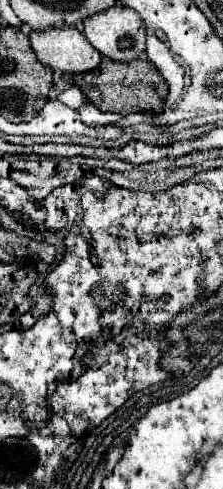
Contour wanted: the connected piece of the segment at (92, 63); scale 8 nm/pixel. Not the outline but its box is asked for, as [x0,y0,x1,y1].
[30,27,102,75]

